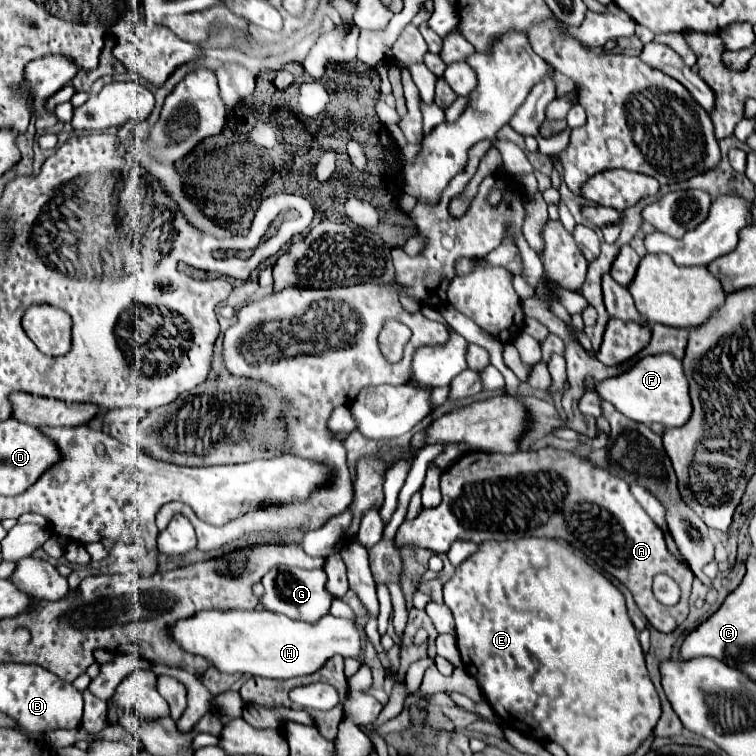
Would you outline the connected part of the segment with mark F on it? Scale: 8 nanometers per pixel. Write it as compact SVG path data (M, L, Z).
M669 353L643 357L639 363L635 363L633 369L627 373L605 379L603 383L595 385L595 391L609 403L617 407L625 417L651 425L651 423L663 423L665 427L681 427L689 421L693 407L689 397L689 383L683 373L683 365L677 357Z

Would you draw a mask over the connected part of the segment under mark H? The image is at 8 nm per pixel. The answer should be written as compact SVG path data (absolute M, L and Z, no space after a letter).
M265 609L253 611L201 611L191 619L175 623L173 639L189 653L203 655L223 673L251 673L269 679L311 675L335 655L359 659L361 633L355 619L325 615L317 623L293 621Z

